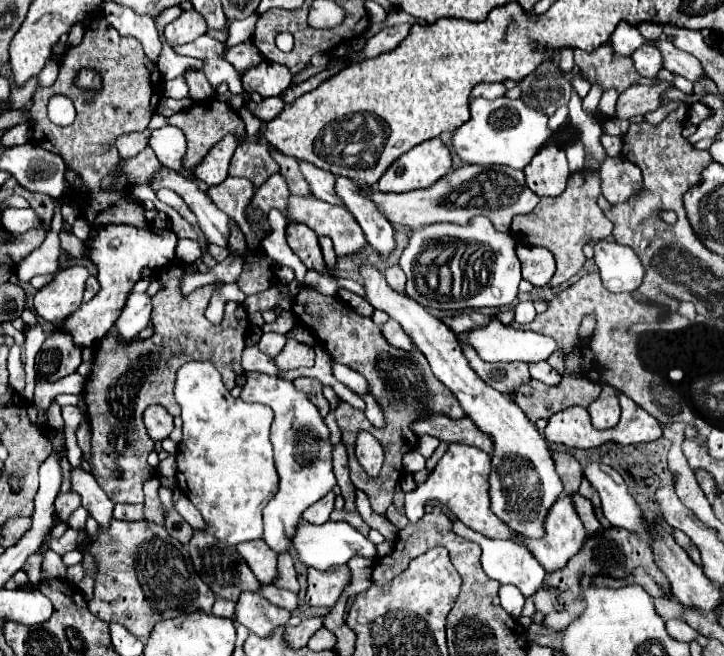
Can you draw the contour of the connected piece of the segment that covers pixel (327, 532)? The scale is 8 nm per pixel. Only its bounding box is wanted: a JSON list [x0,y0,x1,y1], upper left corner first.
[291,519,377,571]

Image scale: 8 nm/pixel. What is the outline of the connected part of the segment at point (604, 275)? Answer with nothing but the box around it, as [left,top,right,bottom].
[595,241,645,293]

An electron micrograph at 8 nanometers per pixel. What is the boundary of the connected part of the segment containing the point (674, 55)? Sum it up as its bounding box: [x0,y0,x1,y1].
[655,39,707,83]

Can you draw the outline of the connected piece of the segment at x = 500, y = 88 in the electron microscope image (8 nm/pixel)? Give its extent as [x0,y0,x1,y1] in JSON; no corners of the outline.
[473,83,507,99]

